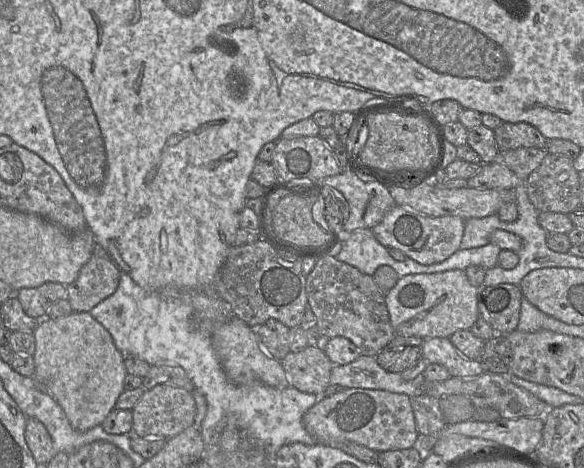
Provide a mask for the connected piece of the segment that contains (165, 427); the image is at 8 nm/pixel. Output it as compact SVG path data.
M156 385L145 391L133 407L132 432L142 438L172 438L183 432L194 423L196 403L193 391L188 391L171 385Z

